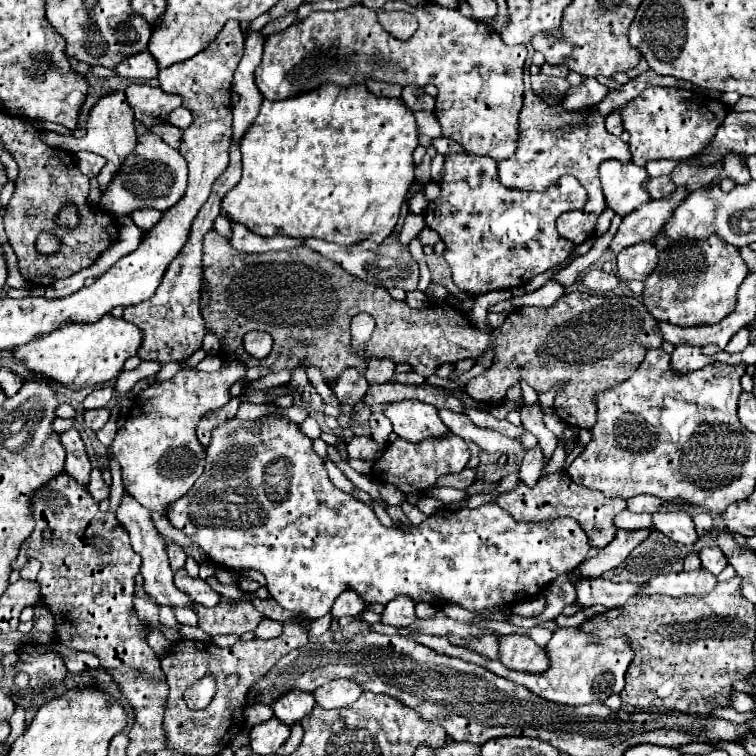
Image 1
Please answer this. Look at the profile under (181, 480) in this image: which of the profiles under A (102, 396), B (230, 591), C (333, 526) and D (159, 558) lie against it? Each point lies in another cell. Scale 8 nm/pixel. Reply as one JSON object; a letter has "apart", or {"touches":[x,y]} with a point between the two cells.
{"A":"apart","B":"apart","C":{"touches":[192,484]},"D":{"touches":[139,502]}}

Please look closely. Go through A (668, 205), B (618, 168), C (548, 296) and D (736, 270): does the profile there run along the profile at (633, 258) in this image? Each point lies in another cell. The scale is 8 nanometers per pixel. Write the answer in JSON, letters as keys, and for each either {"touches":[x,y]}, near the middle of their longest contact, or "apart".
{"A":{"touches":[632,244]},"B":"apart","C":"apart","D":{"touches":[654,268]}}

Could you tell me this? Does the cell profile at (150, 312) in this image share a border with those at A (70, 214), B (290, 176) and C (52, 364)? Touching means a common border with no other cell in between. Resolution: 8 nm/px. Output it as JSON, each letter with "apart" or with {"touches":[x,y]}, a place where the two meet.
{"A":"apart","B":{"touches":[239,179]},"C":{"touches":[133,324]}}

